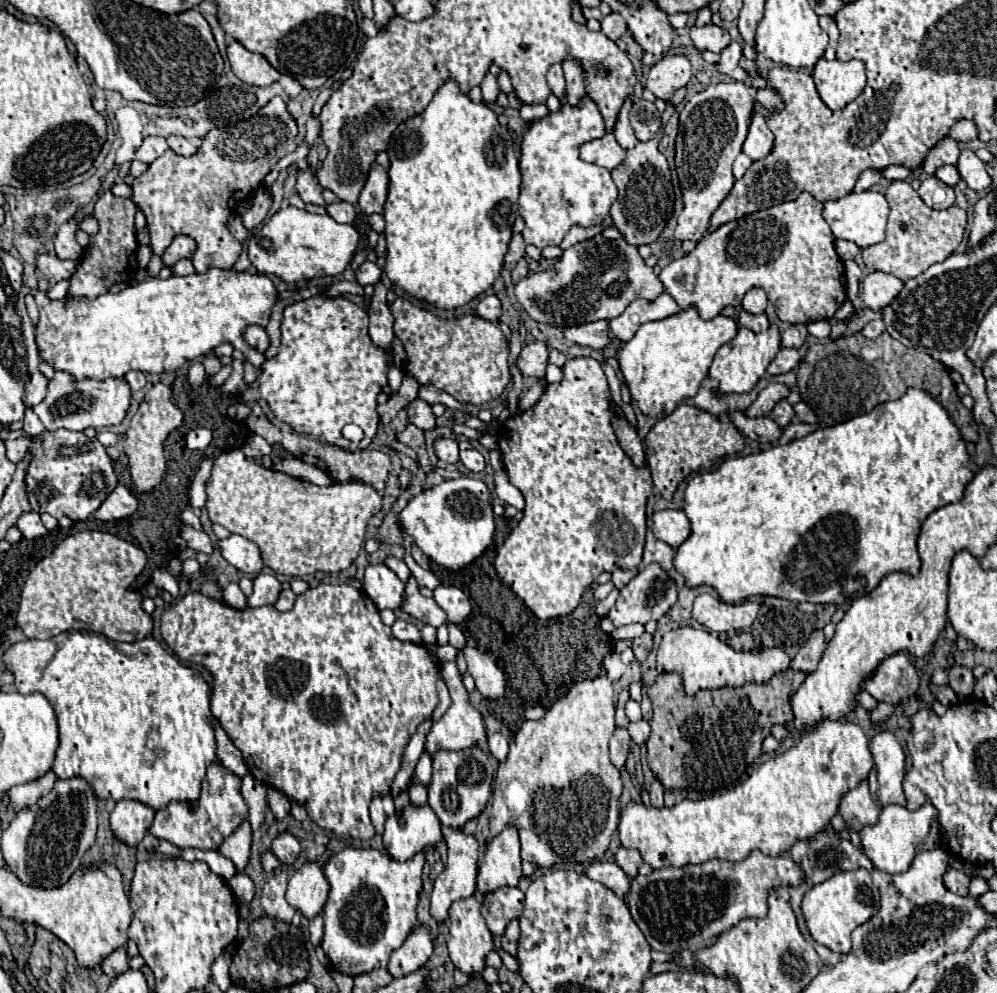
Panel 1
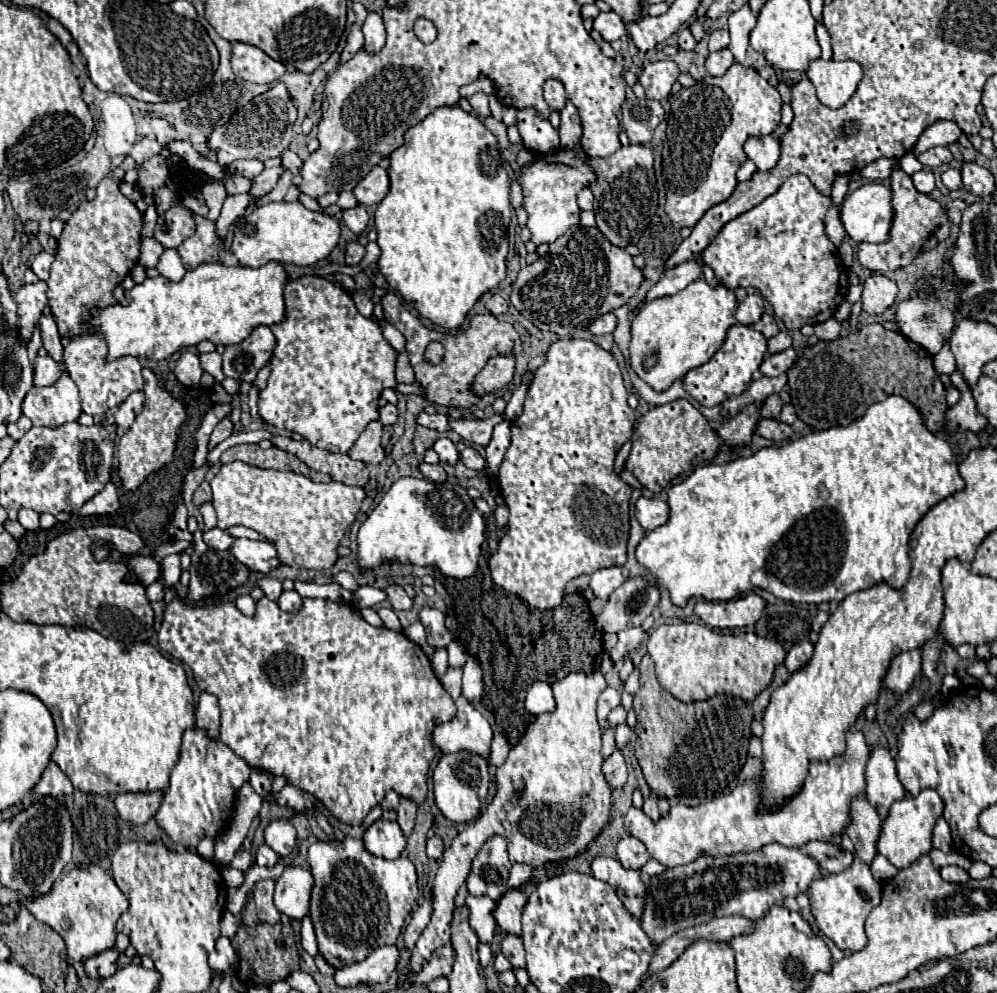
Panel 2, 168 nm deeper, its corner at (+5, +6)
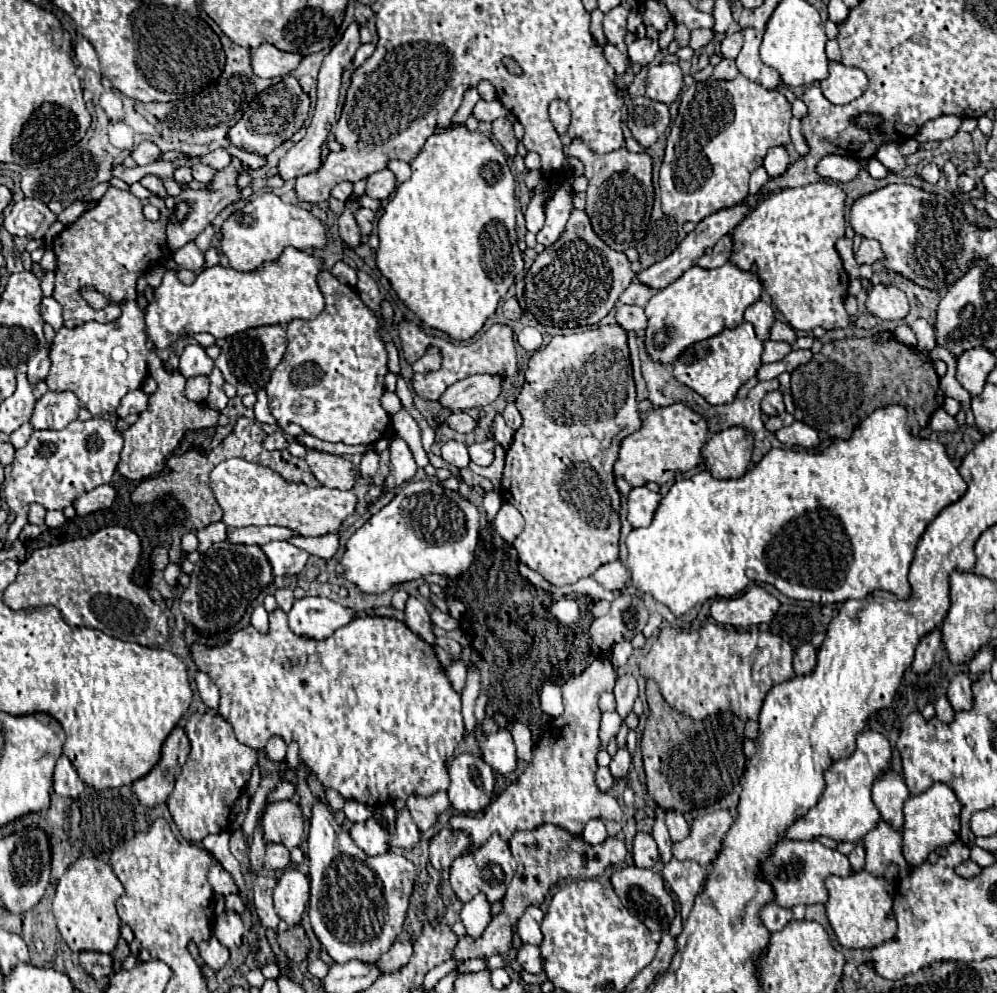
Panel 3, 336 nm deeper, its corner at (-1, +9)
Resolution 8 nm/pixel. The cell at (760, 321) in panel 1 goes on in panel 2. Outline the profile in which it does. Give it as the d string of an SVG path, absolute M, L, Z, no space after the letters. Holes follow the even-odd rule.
M762 314L762 318L752 324L752 328L754 328L756 332L762 332L766 338L772 338L772 336L778 332L776 318L774 318L774 316L768 316L768 314Z

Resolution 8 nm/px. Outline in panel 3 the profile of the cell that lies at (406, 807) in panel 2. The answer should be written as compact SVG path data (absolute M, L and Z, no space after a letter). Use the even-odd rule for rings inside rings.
M402 809L396 815L396 833L394 833L390 845L408 849L408 847L414 847L418 841L420 841L420 831L418 831L416 823L412 821L408 809Z

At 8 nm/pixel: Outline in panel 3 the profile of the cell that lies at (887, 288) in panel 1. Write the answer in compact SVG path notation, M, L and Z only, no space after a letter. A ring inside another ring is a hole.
M874 285L868 293L868 301L866 307L872 315L880 317L880 319L892 319L892 321L900 321L908 315L908 299L904 295L904 291L900 291L898 287L892 285Z

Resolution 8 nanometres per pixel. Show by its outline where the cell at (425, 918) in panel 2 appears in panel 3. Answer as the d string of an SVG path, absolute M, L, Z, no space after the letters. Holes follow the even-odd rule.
M406 941L406 943L394 943L374 965L376 969L384 975L384 973L392 973L396 969L400 969L402 965L406 965L406 961L410 959L412 955L412 943Z

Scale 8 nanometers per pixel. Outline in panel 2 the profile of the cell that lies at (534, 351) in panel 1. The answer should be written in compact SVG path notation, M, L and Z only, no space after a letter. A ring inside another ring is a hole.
M514 352L504 354L504 356L494 356L492 360L488 360L488 364L480 372L480 376L476 376L476 392L480 392L480 396L484 396L488 392L502 390L506 384L512 382L514 368L516 368Z

